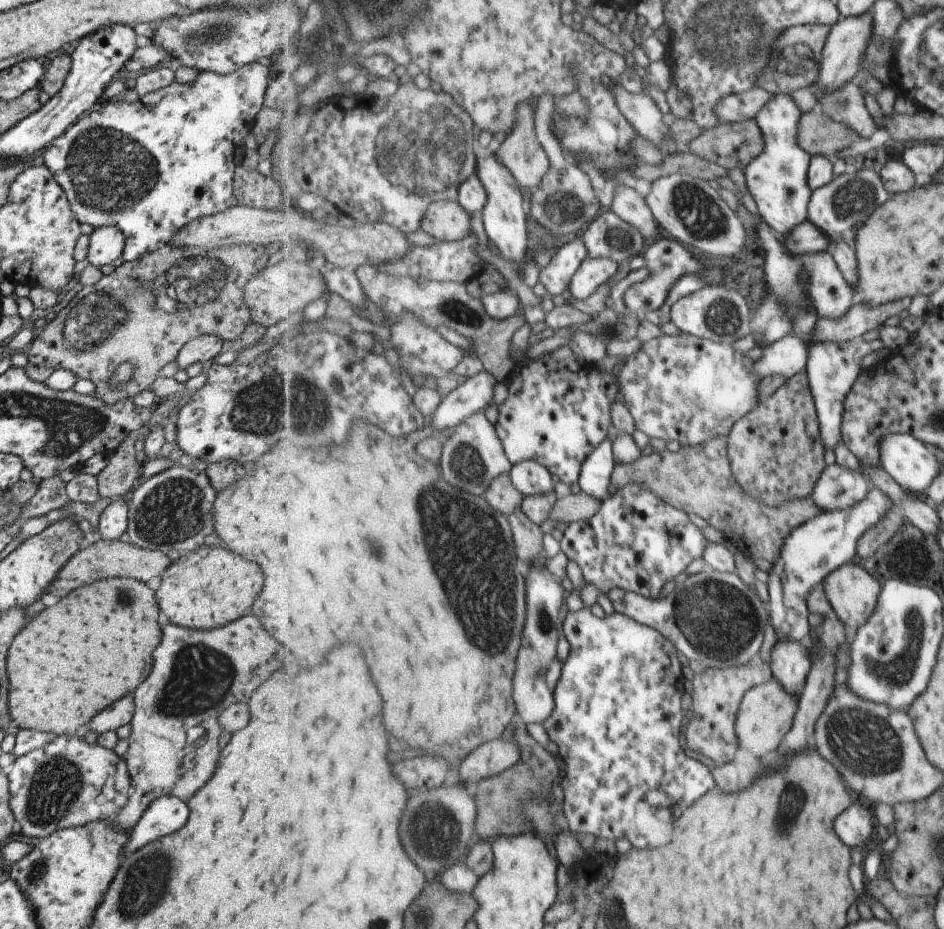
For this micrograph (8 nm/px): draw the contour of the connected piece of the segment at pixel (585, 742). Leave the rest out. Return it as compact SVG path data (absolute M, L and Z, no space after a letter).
M585 607L579 612L569 610L565 615L563 624L564 635L569 639L572 649L568 659L564 662L562 673L556 688L554 697L556 707L554 713L543 723L543 726L550 734L550 740L558 746L560 758L565 762L566 775L560 786L564 792L564 814L572 832L591 833L599 838L606 838L608 841L615 841L617 838L627 838L629 842L638 849L647 848L647 840L637 834L637 838L631 836L631 828L635 832L635 812L639 802L645 800L649 790L663 790L671 792L669 796L673 796L673 800L677 800L677 804L681 808L689 808L695 800L699 800L701 796L705 796L709 790L716 785L716 780L711 774L711 770L699 762L689 758L685 754L685 748L681 744L681 728L683 728L683 720L685 720L685 712L681 706L681 698L683 698L683 672L681 672L681 662L677 657L678 648L674 645L671 638L667 638L663 632L656 628L638 623L634 618L618 613L616 610L610 616L597 618L589 607Z

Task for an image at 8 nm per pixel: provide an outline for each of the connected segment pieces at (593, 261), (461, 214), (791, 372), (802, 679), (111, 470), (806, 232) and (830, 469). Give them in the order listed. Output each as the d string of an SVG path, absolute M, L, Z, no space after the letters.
M587 257L572 278L569 290L579 300L587 300L597 288L615 277L619 263L612 258Z
M432 201L423 217L422 230L436 241L460 241L472 233L471 216L458 201Z
M791 332L784 336L781 340L774 342L763 350L763 356L756 361L754 371L759 373L761 378L785 375L789 378L795 376L803 370L806 370L808 364L808 348L810 343L807 343L799 335Z
M780 640L771 650L774 677L799 698L812 669L811 646L807 642Z
M145 424L137 430L129 432L123 442L116 445L115 450L107 458L105 468L96 475L96 489L99 497L110 499L125 498L129 491L138 483L141 465L135 459L134 442L141 438L149 427Z
M805 221L802 225L797 225L795 230L784 237L784 241L792 255L801 258L807 253L817 253L819 251L832 250L832 240L813 221Z
M836 460L827 466L812 497L823 511L845 510L862 503L872 491L863 471L841 466Z

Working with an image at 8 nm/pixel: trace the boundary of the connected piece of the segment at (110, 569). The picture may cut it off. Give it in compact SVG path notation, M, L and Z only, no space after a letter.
M98 538L97 541L89 546L77 549L65 561L58 573L55 573L54 579L51 579L50 585L47 585L45 593L62 597L78 586L113 577L127 577L147 582L147 580L151 580L155 576L160 576L170 562L171 560L161 551L146 551L138 549L131 544Z

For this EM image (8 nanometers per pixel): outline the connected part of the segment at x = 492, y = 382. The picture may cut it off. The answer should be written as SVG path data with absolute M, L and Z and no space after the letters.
M487 369L468 377L443 398L437 412L429 419L429 426L438 433L443 428L456 428L472 414L483 411L495 398L497 382L497 377Z

